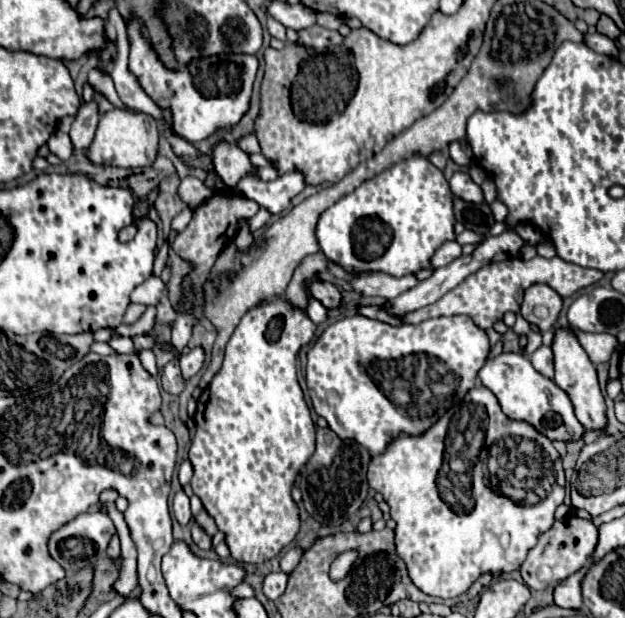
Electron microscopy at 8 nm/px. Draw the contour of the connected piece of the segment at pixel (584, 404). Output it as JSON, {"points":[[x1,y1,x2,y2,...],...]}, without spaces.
{"points":[[567,329,555,331,553,353,555,353,555,379,553,381,569,395,579,423,585,427,585,431,607,431,609,419,607,419,605,399,603,399,601,387,597,381,597,371,595,371,595,365,589,361,585,349,577,341,577,337]]}

